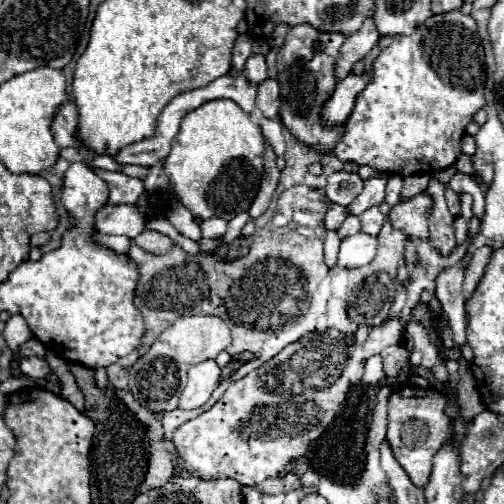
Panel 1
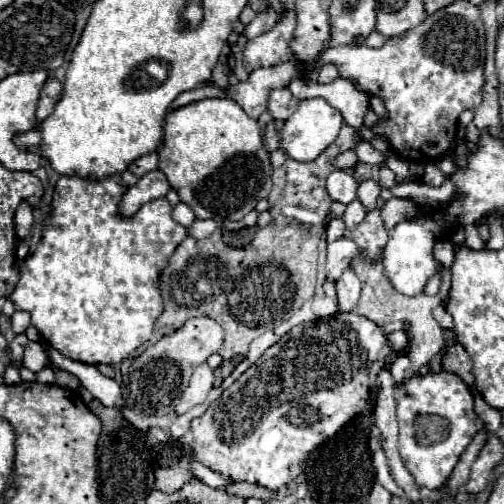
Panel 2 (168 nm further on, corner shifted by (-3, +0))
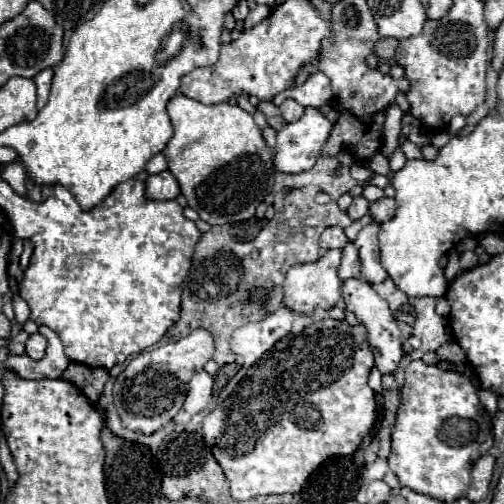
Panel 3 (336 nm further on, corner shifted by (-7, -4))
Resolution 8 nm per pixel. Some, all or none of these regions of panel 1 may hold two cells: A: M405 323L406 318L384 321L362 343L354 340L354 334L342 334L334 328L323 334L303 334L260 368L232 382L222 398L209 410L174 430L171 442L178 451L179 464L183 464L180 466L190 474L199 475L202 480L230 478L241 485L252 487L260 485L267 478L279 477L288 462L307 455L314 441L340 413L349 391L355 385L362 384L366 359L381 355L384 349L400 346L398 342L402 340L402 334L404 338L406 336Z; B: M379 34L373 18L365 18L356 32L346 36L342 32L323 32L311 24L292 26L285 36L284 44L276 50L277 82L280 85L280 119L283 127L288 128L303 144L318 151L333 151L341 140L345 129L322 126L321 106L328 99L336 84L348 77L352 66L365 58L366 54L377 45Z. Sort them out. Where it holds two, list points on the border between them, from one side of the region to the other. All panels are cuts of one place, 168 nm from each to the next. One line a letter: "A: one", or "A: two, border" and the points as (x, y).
A: one
B: two, border (346, 36), (339, 47), (339, 55), (332, 67), (333, 78), (336, 83)

